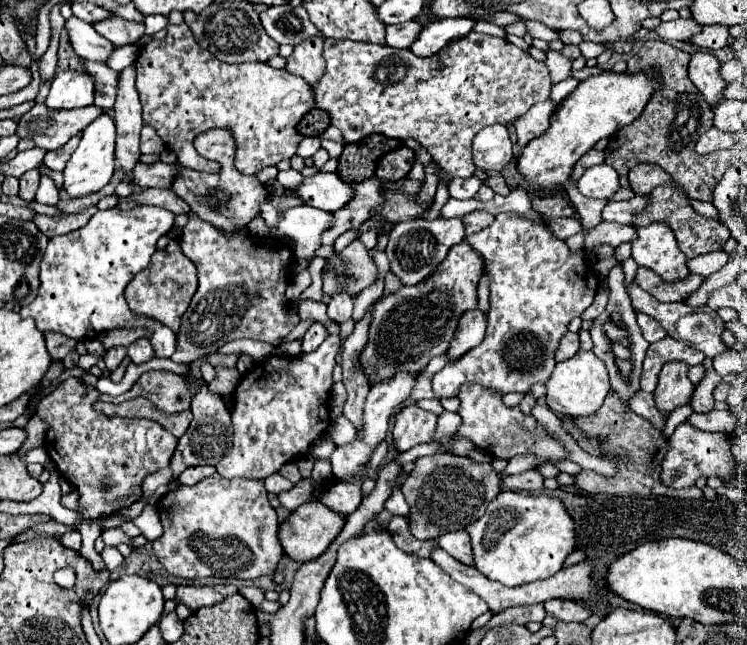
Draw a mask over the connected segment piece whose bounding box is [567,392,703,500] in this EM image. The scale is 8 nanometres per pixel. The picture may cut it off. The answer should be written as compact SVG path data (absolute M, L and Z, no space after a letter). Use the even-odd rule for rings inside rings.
M609 392L603 406L593 416L585 416L585 418L567 416L567 420L573 422L589 440L599 440L603 448L603 456L607 460L613 460L617 466L617 474L611 478L605 478L593 470L581 470L579 474L575 474L575 486L579 486L581 490L589 494L643 494L643 496L657 494L657 496L691 498L691 500L703 496L701 488L697 486L675 490L661 482L661 462L669 450L669 442L663 438L661 432L653 430L653 426L649 426L649 422L645 422L637 414L633 412L625 414L617 394Z

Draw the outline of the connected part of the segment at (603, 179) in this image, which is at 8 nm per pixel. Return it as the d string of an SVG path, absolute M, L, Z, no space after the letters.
M599 164L589 170L577 180L577 190L595 200L611 200L611 196L621 188L619 184L619 172L613 170L609 164Z

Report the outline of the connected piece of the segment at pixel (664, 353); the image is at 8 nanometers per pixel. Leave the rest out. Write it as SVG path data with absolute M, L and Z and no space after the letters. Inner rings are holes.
M665 338L661 342L649 344L647 348L647 356L643 362L643 374L641 374L641 390L643 392L653 392L657 388L657 376L659 370L665 362L669 360L683 360L683 354L701 354L701 350L695 350L691 346L687 346L681 340L673 340L673 338Z

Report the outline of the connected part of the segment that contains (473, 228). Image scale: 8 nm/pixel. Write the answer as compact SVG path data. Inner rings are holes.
M477 210L477 212L469 212L465 218L461 218L463 224L465 224L465 230L467 234L473 234L473 232L479 232L483 228L487 228L491 222L493 222L493 216L485 210Z

